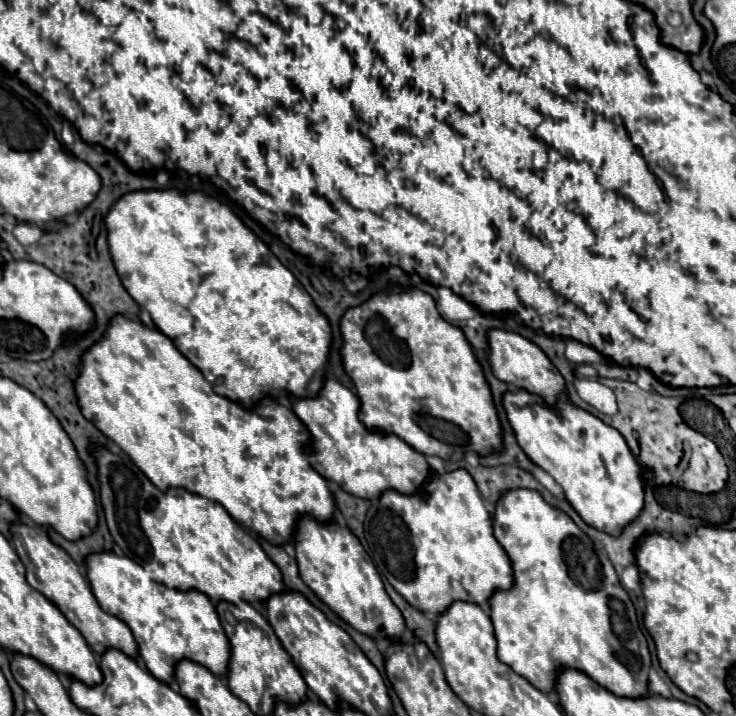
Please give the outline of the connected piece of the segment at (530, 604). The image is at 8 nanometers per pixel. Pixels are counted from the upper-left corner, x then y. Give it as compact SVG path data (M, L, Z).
M526 488L510 490L500 498L494 514L494 534L514 564L514 586L506 592L498 590L490 600L498 658L546 694L554 692L558 670L574 668L616 696L648 696L648 672L652 668L648 640L604 548L586 536L568 514L550 506L536 490Z

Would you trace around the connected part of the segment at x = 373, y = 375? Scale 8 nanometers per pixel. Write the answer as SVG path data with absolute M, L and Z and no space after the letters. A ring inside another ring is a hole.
M400 288L386 294L374 294L366 304L346 310L340 326L344 336L344 370L358 390L362 402L360 420L366 428L372 428L372 432L394 434L414 450L426 456L440 456L442 460L450 460L456 452L474 452L480 458L500 452L502 428L484 370L464 332L438 314L432 296L420 290Z

